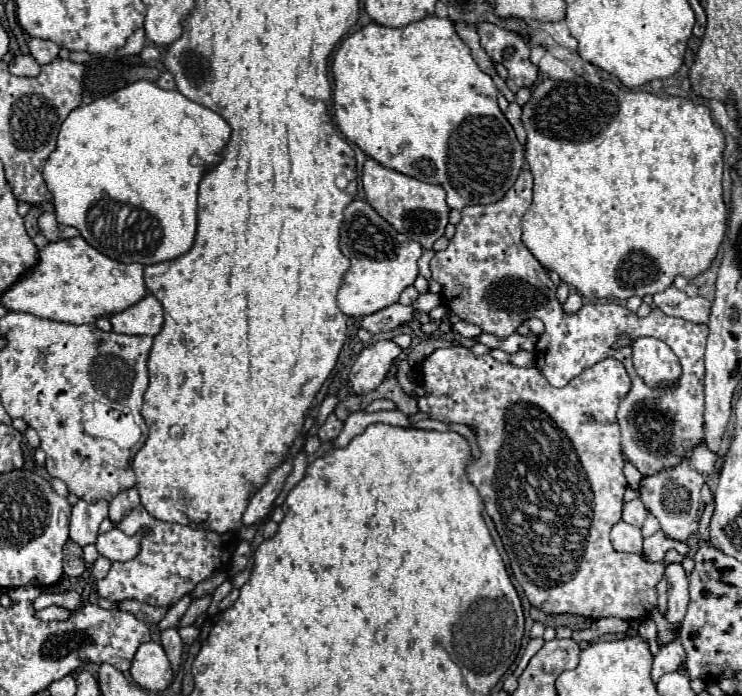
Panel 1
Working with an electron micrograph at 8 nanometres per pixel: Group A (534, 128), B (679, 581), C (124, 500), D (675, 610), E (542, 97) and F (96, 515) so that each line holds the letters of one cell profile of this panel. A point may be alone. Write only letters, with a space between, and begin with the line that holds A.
A E
B D
C
F

